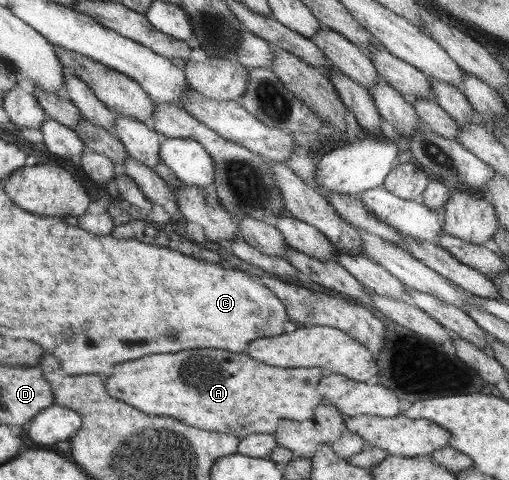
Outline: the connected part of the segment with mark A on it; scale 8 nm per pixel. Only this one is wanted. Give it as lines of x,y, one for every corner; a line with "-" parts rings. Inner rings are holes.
186,349
178,353
146,355
114,367
105,379
106,392
147,415
173,417
191,427
208,432
226,433
240,438
247,435
274,434
281,420
302,422
311,419
323,399
318,390
322,370
312,368
272,367
252,359
247,351
232,353
225,349

